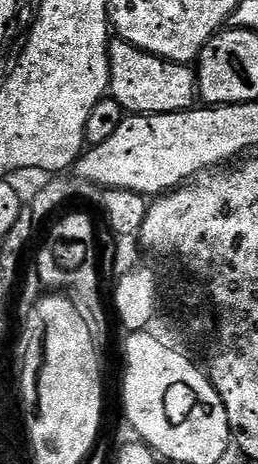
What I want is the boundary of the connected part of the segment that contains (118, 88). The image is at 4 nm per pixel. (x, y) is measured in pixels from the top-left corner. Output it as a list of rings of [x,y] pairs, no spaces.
[[[118,37],[108,42],[107,52],[111,82],[109,95],[123,106],[124,112],[133,115],[164,115],[174,111],[189,111],[196,106],[197,75],[188,64],[162,59]]]

